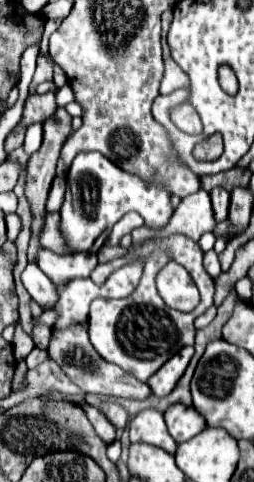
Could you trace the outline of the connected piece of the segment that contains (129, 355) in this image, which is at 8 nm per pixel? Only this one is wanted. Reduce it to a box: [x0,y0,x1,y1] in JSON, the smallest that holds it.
[89,235,213,381]

